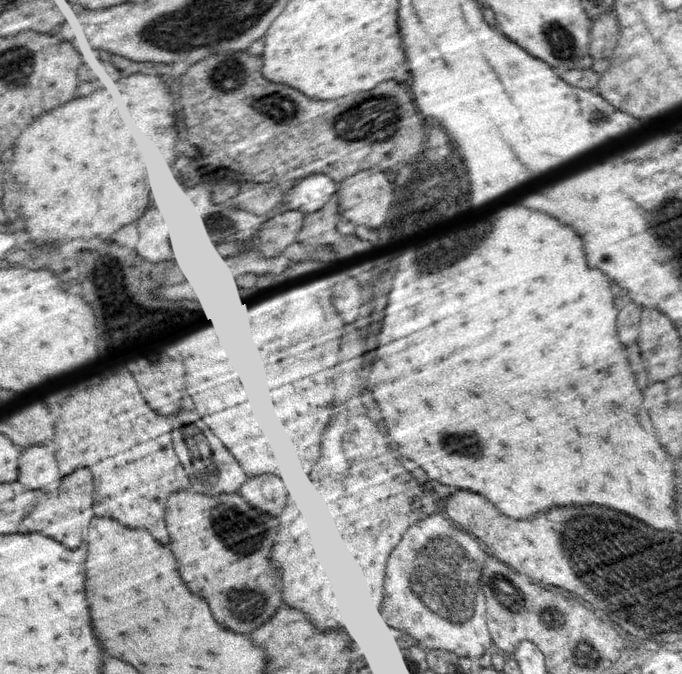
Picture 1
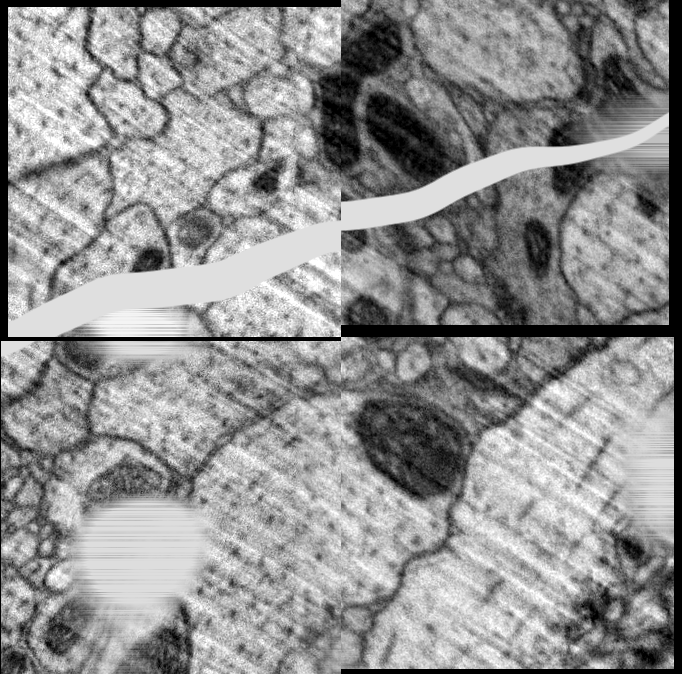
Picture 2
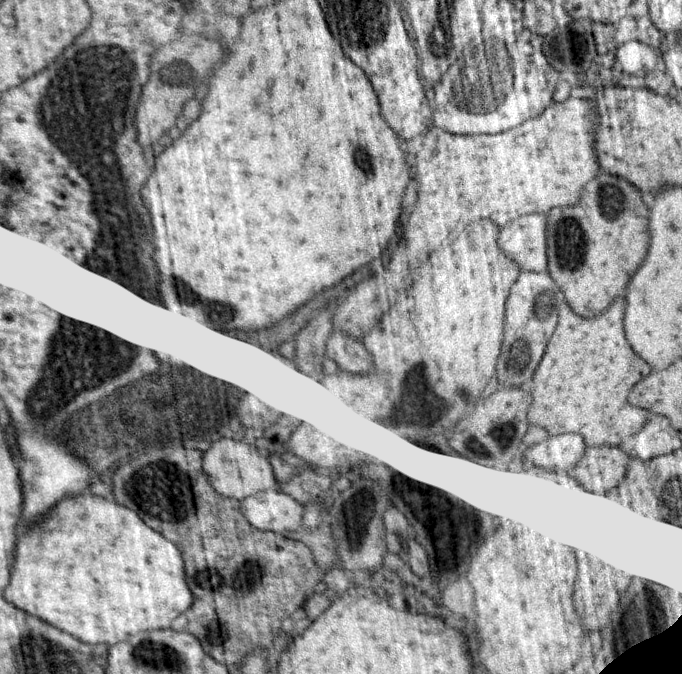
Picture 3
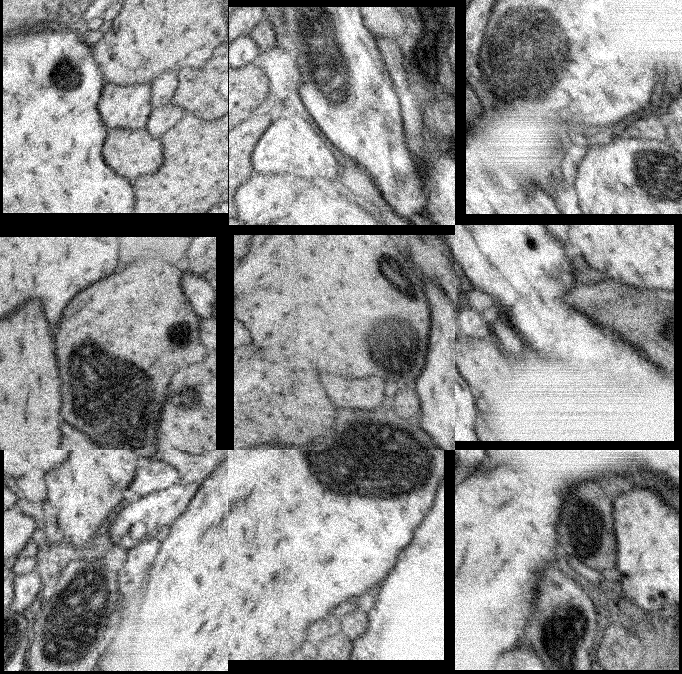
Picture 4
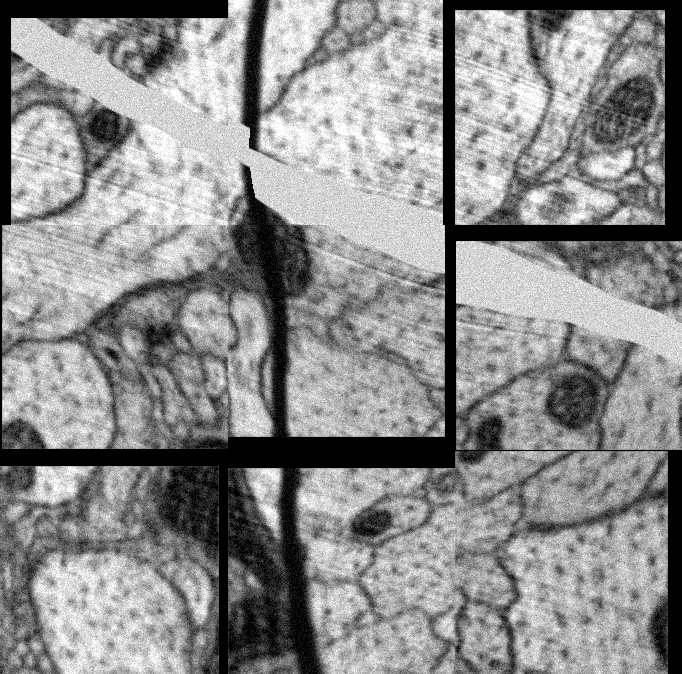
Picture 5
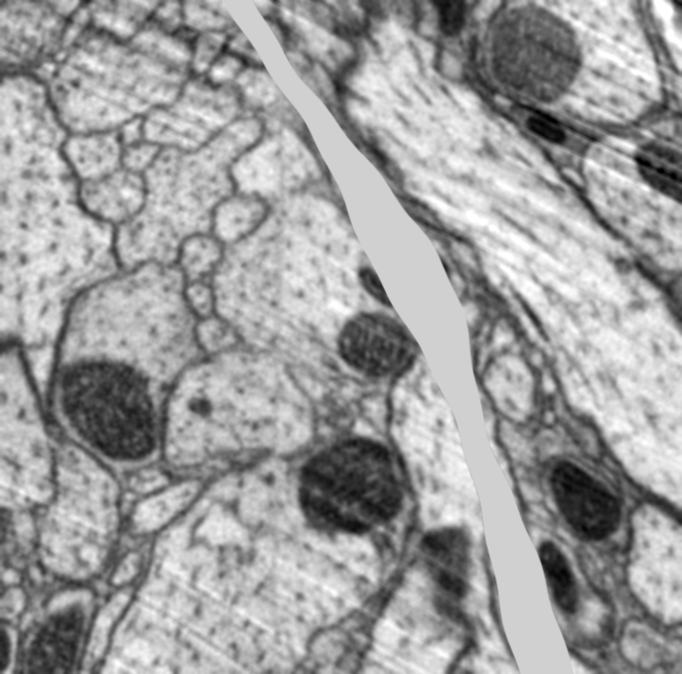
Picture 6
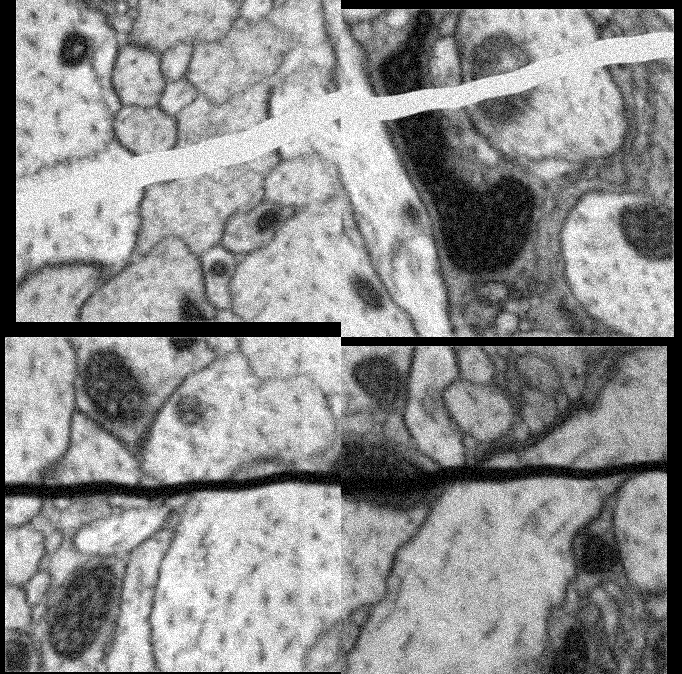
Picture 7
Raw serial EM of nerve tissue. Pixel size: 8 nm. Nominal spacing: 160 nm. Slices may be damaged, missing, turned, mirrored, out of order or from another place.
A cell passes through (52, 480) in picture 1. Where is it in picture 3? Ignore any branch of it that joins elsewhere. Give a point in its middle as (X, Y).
(659, 436)

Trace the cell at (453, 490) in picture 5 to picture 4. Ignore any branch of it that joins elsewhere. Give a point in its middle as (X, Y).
(198, 291)

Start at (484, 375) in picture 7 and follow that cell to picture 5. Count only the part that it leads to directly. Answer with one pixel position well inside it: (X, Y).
(215, 381)

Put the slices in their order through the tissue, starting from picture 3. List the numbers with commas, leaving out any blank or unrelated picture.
3, 1, 2, 5, 7, 4, 6

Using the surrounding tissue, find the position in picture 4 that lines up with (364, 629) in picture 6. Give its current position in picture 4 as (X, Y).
(373, 606)

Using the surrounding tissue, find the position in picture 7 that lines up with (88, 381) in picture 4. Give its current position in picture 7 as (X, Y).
(108, 393)

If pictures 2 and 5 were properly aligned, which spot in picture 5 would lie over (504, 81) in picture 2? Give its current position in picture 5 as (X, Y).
(127, 575)

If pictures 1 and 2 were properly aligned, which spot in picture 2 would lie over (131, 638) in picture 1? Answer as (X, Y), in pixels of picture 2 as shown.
(15, 178)

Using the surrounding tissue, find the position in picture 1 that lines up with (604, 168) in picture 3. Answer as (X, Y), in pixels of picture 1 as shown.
(259, 630)

